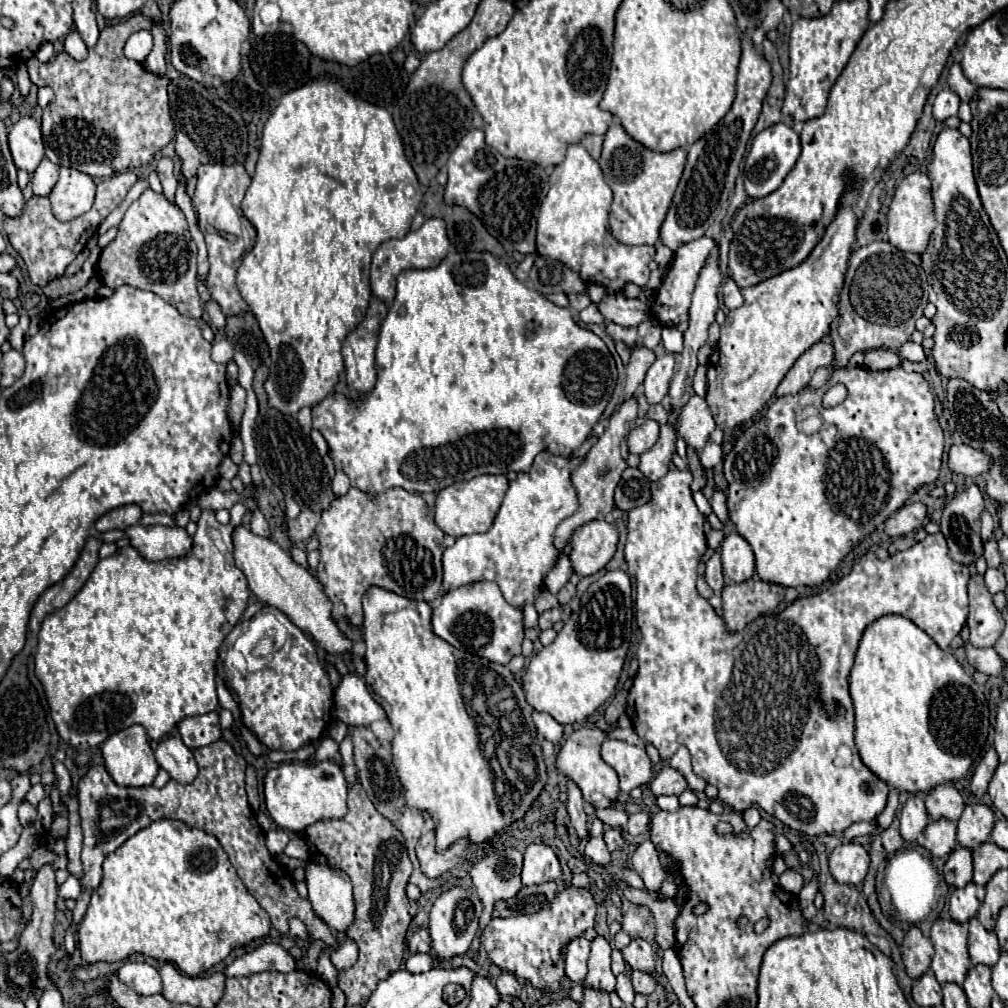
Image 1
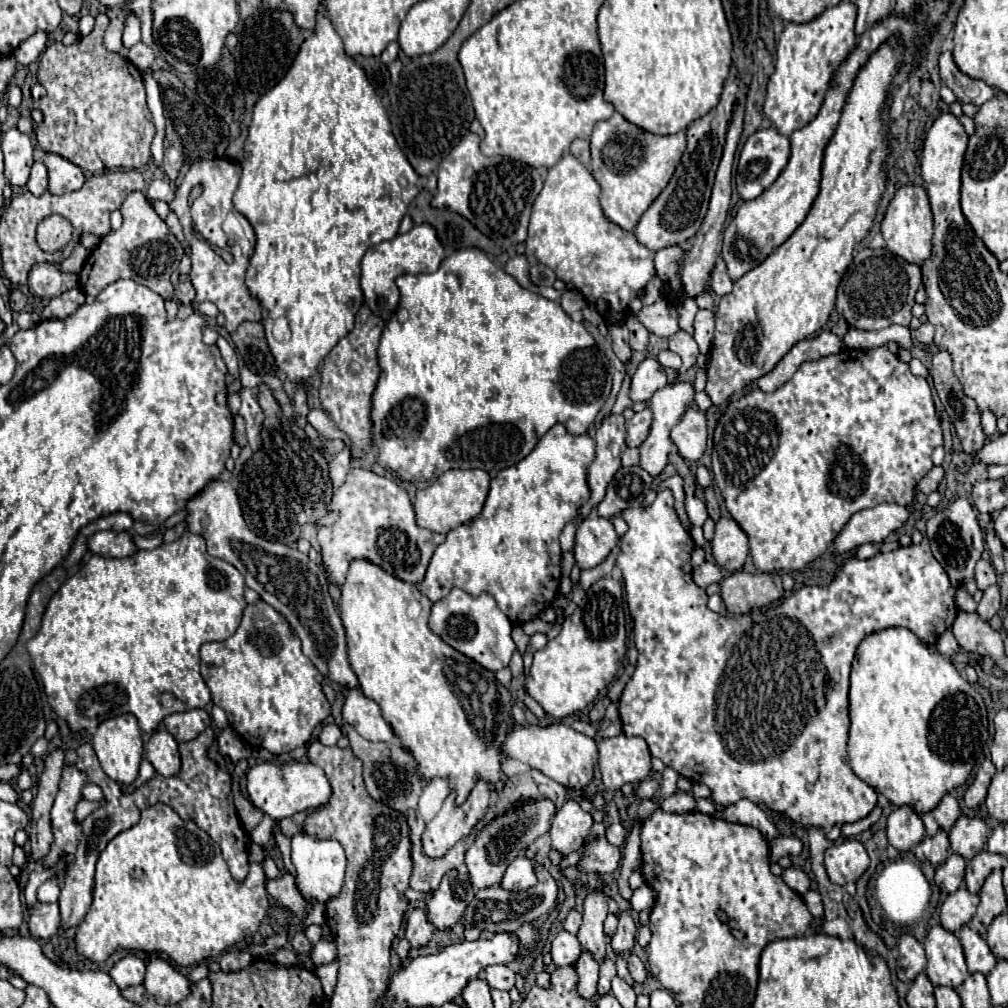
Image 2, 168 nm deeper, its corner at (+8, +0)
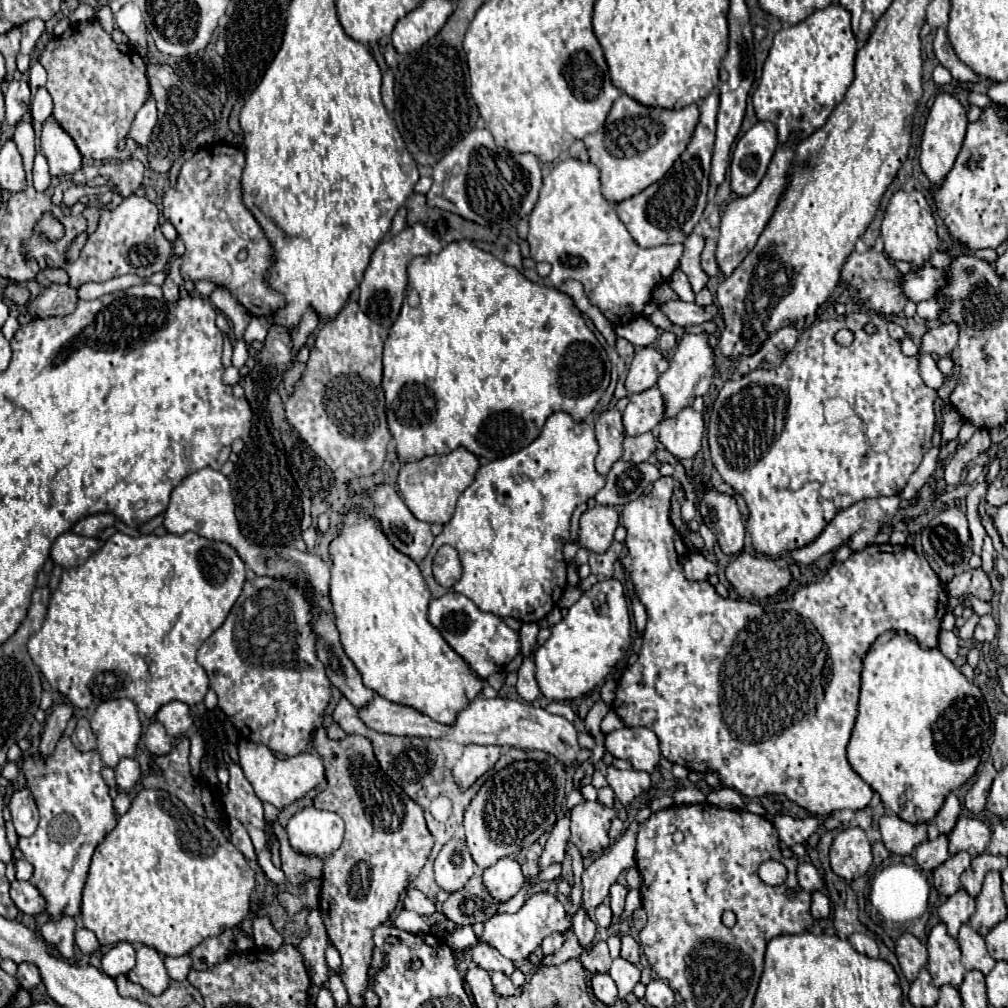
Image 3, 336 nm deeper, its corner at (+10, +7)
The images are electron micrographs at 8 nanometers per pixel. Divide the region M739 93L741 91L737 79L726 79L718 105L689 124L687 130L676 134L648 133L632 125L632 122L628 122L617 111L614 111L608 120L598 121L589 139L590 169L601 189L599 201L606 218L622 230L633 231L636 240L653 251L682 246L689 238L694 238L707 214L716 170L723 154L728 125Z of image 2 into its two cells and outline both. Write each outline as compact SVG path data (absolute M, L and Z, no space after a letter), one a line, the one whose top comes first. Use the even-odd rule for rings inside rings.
M726 79L718 105L687 126L687 148L681 165L675 168L666 188L642 214L633 230L636 240L646 248L658 251L670 246L682 246L689 238L695 237L707 214L716 170L723 154L728 125L739 93L741 91L737 79Z
M614 111L608 120L595 124L589 139L589 148L590 169L601 189L599 201L602 210L606 218L622 230L631 232L642 214L666 188L675 168L681 165L687 148L687 137L685 131L667 135L648 133L632 125L620 112Z

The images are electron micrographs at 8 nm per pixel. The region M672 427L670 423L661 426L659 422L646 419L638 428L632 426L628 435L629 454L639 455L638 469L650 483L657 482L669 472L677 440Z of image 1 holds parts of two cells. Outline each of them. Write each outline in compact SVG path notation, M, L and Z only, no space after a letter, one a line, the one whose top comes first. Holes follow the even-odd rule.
M651 419L644 420L638 428L632 426L627 441L629 454L642 455L653 448L660 439L660 427L659 422Z
M670 423L660 427L660 439L653 448L639 455L638 469L648 478L650 483L657 482L669 472L671 459L675 451L677 433Z

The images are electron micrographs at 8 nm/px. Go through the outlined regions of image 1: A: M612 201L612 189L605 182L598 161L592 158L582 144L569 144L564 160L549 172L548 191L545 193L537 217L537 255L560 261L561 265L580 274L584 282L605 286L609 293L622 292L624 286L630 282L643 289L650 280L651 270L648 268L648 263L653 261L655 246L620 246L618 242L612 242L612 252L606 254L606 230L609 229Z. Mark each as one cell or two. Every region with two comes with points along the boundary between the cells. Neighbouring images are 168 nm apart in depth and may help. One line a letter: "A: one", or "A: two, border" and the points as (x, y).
A: one

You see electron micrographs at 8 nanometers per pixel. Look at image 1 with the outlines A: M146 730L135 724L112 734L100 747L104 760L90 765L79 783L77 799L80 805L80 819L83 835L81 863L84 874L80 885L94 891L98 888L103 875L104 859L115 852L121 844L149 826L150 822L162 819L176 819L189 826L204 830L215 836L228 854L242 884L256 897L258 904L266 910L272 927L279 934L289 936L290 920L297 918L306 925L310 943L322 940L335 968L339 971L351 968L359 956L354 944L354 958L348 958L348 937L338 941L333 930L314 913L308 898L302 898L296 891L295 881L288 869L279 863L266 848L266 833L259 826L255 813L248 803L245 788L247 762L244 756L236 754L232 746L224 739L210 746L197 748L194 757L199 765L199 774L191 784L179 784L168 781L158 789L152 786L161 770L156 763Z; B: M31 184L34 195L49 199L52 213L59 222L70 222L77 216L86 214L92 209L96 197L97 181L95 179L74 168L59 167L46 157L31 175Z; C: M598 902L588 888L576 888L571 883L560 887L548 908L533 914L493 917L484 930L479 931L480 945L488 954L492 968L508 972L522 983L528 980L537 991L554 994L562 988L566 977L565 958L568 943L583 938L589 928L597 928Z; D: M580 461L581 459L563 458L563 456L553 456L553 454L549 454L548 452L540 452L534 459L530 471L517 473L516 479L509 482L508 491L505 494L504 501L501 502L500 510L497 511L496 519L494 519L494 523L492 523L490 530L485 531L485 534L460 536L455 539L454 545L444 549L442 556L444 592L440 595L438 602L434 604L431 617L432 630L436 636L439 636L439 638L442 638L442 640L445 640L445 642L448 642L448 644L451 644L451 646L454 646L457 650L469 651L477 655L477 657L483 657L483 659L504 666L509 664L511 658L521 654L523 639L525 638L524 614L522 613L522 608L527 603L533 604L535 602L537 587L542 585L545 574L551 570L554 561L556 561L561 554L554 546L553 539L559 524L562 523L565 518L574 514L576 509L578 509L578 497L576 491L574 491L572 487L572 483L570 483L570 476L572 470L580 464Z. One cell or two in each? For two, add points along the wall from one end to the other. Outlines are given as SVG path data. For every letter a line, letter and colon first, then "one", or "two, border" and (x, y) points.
A: two, border (102, 763), (110, 777), (119, 785), (136, 787), (151, 785)
B: two, border (59, 167), (57, 180), (47, 197)
C: one
D: two, border (444, 590), (473, 581), (489, 580), (499, 587), (501, 594), (509, 603), (521, 608)

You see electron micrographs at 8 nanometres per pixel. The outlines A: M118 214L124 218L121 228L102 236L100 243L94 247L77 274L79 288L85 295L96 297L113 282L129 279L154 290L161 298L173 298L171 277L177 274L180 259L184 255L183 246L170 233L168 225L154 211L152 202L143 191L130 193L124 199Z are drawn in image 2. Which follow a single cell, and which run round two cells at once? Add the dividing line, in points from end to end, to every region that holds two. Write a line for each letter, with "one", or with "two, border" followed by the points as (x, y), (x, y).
A: one

